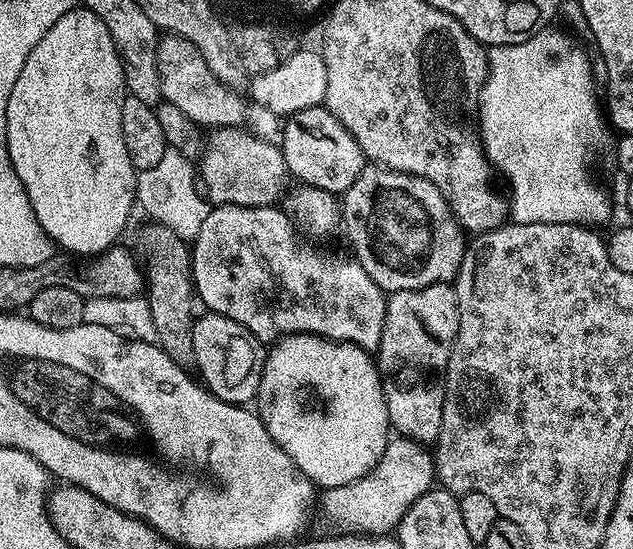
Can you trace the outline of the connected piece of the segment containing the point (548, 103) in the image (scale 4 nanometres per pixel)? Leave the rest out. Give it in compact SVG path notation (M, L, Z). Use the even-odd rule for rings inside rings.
M547 28L536 32L528 40L520 44L504 44L503 46L489 47L486 55L486 83L482 86L482 93L478 96L478 112L476 125L480 131L482 148L486 151L486 160L495 171L498 170L506 177L510 185L508 203L510 206L510 218L520 224L536 224L537 222L572 222L587 228L602 228L610 218L610 198L590 179L586 171L586 161L590 158L590 145L602 134L602 122L604 126L604 110L600 105L600 94L594 91L594 70L590 67L590 58L586 50L570 34L562 30Z

